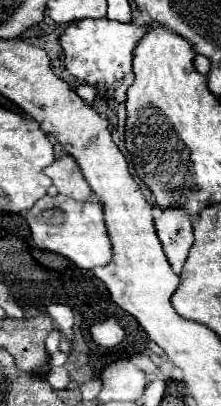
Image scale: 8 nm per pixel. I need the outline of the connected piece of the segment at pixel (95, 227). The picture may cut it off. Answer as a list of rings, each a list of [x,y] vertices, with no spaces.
[[[62,194],[44,196],[26,212],[26,222],[38,248],[62,254],[70,258],[78,268],[92,270],[98,266],[106,266],[112,260],[112,242],[106,230],[104,206],[96,200],[76,202]]]

